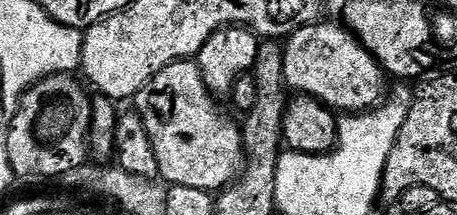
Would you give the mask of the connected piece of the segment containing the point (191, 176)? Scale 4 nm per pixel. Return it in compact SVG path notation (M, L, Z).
M193 60L165 66L138 92L135 111L142 118L154 148L157 173L166 183L220 192L241 174L246 158L242 127L213 102L217 103Z

